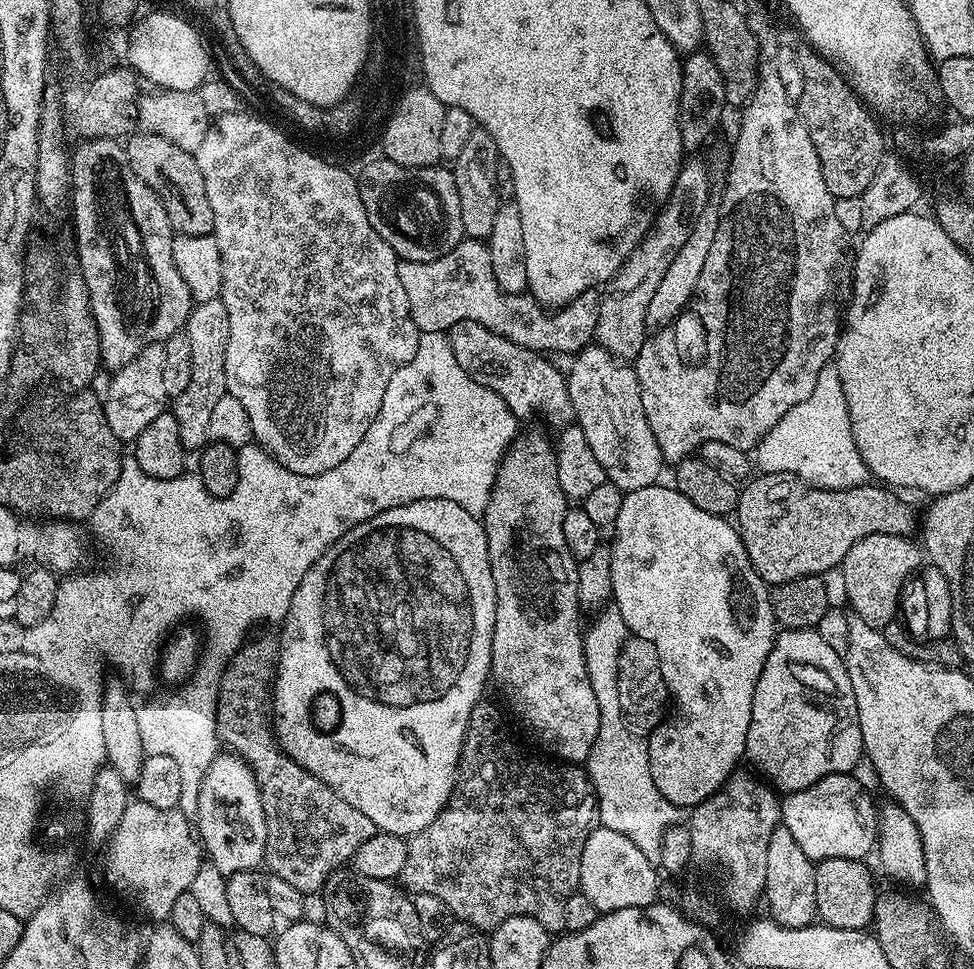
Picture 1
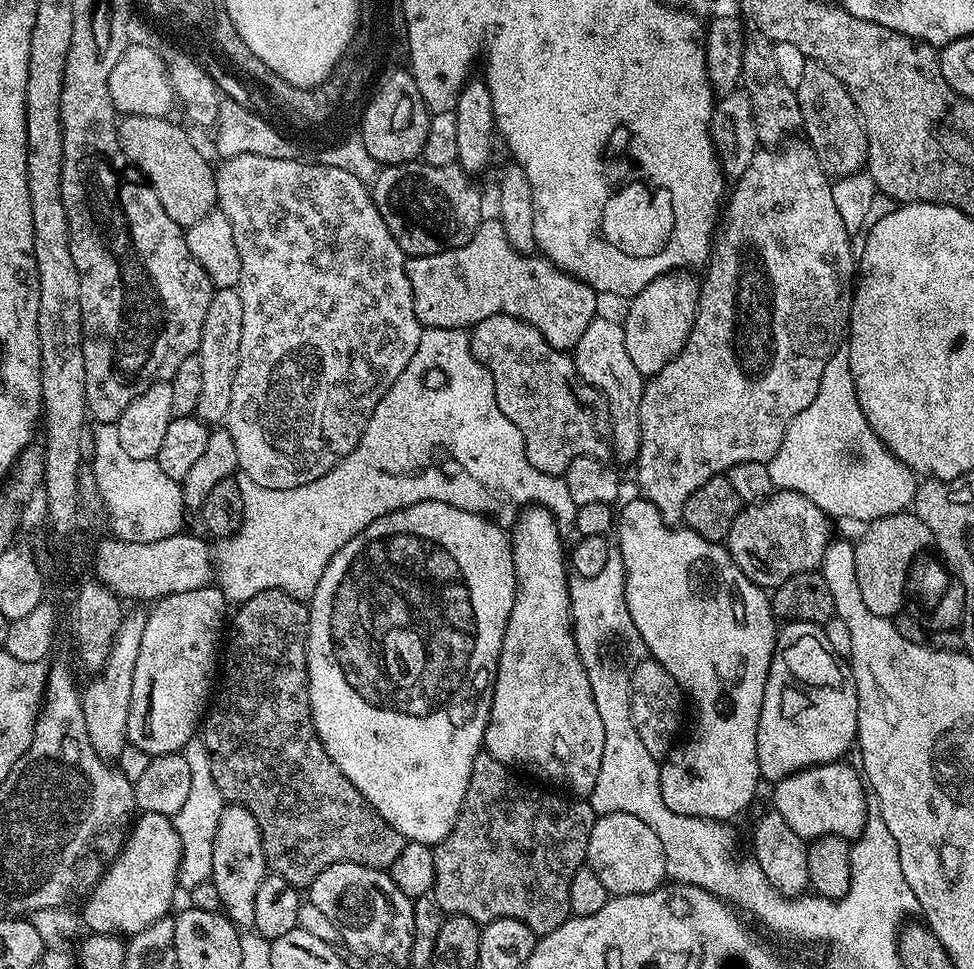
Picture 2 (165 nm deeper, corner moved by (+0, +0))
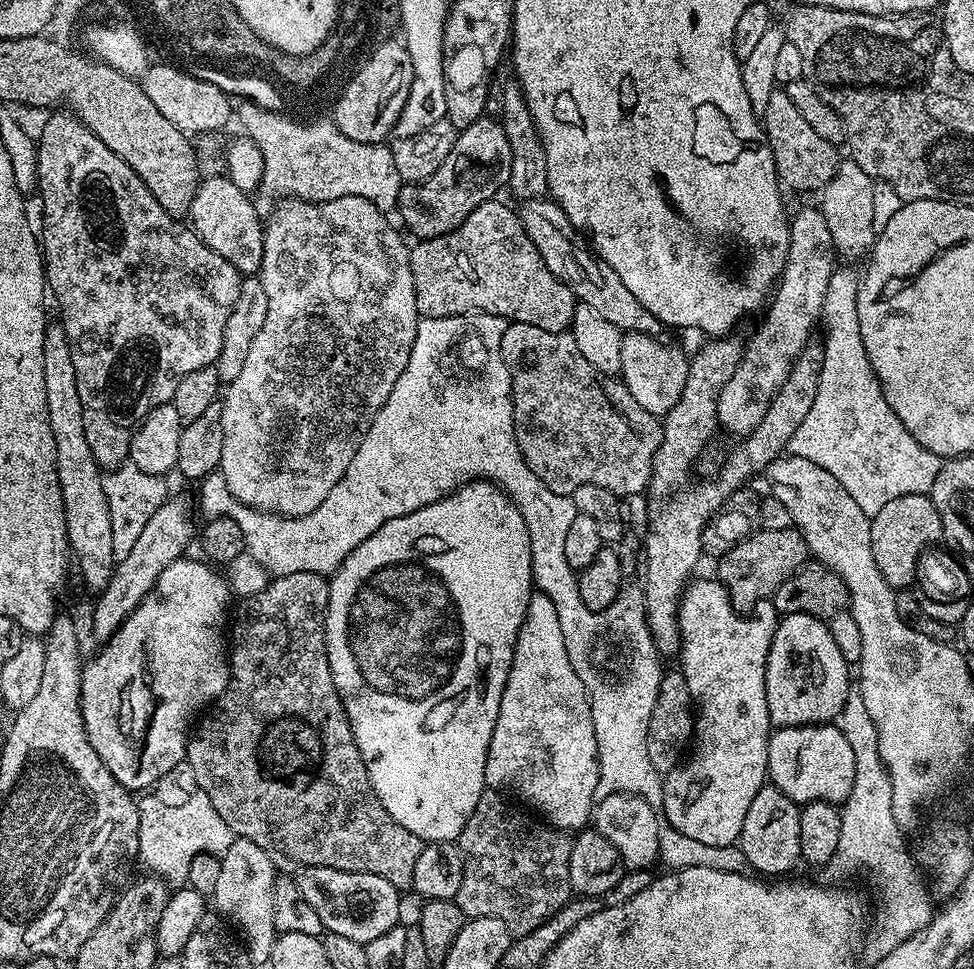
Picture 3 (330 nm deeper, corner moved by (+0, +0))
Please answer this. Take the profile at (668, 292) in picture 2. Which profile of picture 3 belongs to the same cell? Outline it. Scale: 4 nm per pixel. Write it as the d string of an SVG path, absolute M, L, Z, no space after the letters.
M626 332L622 338L622 366L620 376L623 387L632 396L643 412L663 418L675 406L688 377L689 357L683 356L672 344L663 344L663 339L637 332Z

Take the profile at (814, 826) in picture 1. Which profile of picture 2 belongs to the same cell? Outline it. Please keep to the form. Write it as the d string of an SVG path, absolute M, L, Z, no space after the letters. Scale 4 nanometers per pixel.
M845 762L815 764L813 768L803 768L800 772L775 781L771 807L782 818L786 818L790 830L806 842L823 836L841 836L849 842L861 836L866 826L865 781Z

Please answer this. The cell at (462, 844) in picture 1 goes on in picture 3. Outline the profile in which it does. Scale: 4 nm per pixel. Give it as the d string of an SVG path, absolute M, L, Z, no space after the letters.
M485 790L478 798L478 806L474 806L474 814L470 814L466 826L460 831L458 847L464 855L464 873L455 902L465 917L498 918L498 922L506 922L513 937L519 938L528 936L530 930L538 930L542 922L558 914L558 910L573 899L568 865L573 837L533 818L527 811L511 808L507 802L501 793Z

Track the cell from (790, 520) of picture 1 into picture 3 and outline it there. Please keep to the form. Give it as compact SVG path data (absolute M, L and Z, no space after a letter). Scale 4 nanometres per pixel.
M795 527L786 530L766 530L760 528L739 540L733 548L719 557L718 579L728 590L728 597L736 611L749 613L756 605L767 601L809 559L808 543L804 535Z

